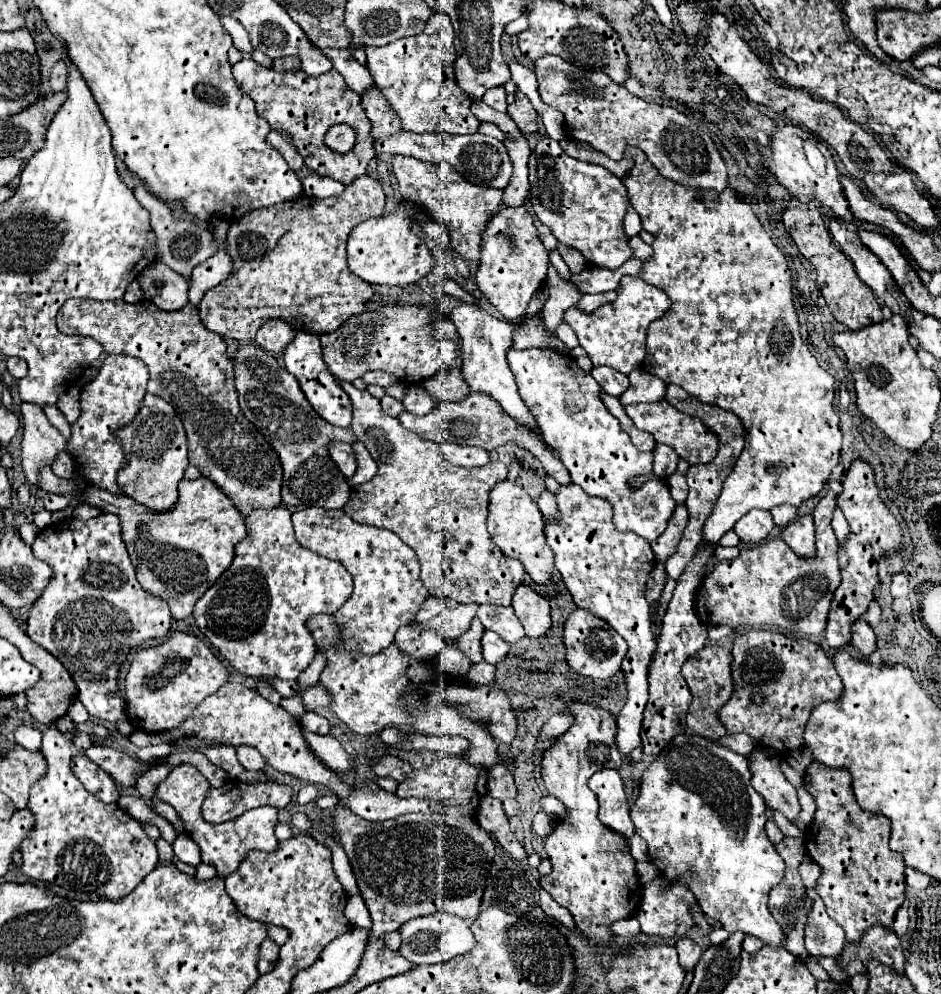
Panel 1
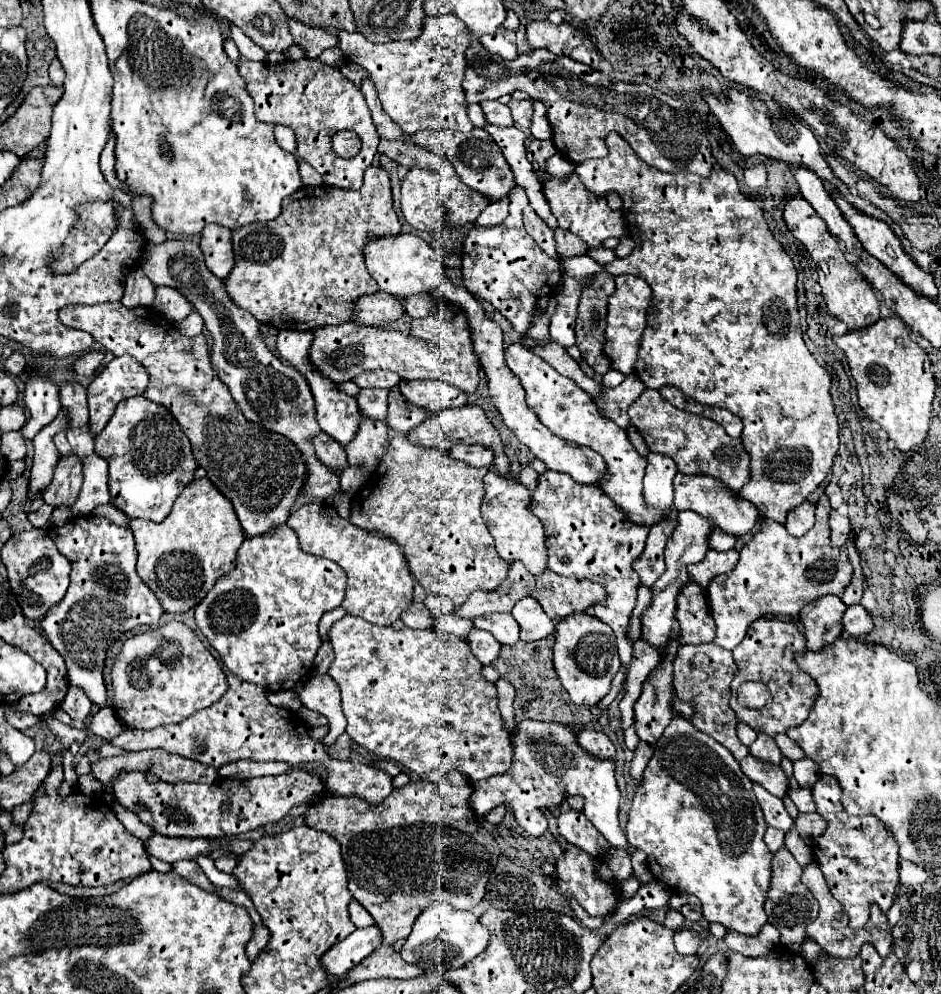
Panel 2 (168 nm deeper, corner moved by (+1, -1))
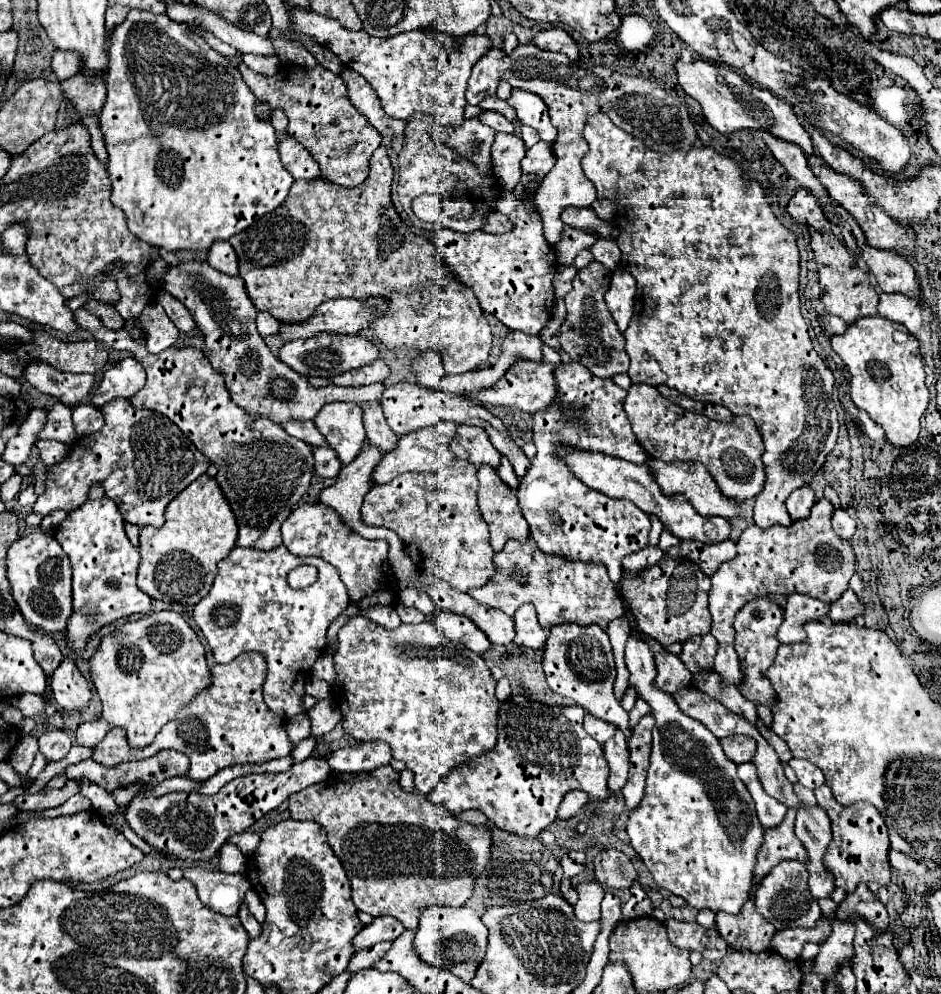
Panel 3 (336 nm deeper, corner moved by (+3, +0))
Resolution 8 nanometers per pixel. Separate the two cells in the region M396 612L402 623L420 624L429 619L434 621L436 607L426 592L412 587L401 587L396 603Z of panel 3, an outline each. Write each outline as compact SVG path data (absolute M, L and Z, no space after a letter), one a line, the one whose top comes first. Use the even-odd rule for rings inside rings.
M401 587L398 593L398 603L404 604L404 606L416 608L421 611L426 619L434 621L434 614L436 614L436 607L431 598L428 598L426 592L412 587Z
M396 603L396 612L402 623L406 624L420 624L425 621L426 616L416 608L404 606L404 604Z

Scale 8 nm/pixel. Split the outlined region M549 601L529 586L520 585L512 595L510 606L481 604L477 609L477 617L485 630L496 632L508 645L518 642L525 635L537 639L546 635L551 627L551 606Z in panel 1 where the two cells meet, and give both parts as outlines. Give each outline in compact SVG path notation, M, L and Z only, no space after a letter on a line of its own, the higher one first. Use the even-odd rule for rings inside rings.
M520 585L511 598L512 609L520 619L526 636L539 638L551 627L551 606L549 599L541 597L529 586Z
M481 604L477 609L477 617L485 630L496 632L508 645L518 642L525 636L520 619L516 617L512 605L506 607Z

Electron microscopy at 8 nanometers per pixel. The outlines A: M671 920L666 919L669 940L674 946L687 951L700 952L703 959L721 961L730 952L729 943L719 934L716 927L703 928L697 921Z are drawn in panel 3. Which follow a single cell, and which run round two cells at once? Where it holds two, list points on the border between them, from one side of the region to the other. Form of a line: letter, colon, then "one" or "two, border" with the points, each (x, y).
A: one

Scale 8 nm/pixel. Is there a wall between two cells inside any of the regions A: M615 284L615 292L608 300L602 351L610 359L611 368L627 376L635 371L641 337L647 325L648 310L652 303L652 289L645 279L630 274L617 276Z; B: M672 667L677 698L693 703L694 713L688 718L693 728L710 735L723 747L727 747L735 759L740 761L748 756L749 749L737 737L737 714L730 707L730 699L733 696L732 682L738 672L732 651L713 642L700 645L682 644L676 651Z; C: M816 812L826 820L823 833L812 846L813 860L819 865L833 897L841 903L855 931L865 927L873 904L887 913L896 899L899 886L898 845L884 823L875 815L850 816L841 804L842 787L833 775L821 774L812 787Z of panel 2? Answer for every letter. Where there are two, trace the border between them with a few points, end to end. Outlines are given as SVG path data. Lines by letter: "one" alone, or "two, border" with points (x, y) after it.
A: one
B: one
C: one

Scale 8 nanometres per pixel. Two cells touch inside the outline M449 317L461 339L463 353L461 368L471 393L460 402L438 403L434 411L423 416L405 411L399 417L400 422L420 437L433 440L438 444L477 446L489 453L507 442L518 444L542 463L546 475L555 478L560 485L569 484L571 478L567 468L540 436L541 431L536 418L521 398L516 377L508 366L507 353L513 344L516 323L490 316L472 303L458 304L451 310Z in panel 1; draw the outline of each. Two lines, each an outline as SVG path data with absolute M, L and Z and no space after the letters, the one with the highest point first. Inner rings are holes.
M460 303L449 313L450 320L457 328L461 339L462 349L462 373L470 392L487 394L500 404L501 410L508 414L509 418L516 421L517 425L525 426L534 434L541 435L536 418L530 413L528 405L519 394L516 377L510 371L507 362L508 350L513 344L513 333L516 323L502 321L484 312L478 305L472 303Z
M472 392L460 402L438 403L438 407L434 411L423 416L405 411L400 415L399 420L408 430L438 444L453 443L463 446L477 446L484 448L489 453L507 442L518 444L534 455L542 463L546 475L555 478L558 484L569 484L571 481L567 468L560 462L555 451L551 450L543 441L543 438L531 430L525 429L525 426L517 425L516 421L509 418L504 410L501 410L500 404L487 394Z

